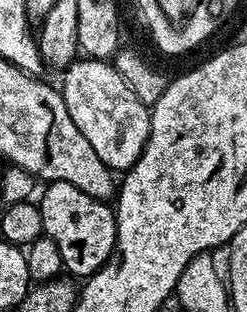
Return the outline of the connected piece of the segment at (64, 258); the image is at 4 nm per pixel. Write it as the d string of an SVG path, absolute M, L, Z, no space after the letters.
M52 180L44 188L47 189L43 197L37 200L41 210L43 236L55 243L59 260L72 272L68 272L72 277L92 276L115 248L117 226L112 205L97 198L89 198L89 194L77 190L77 186L69 186L69 182Z

